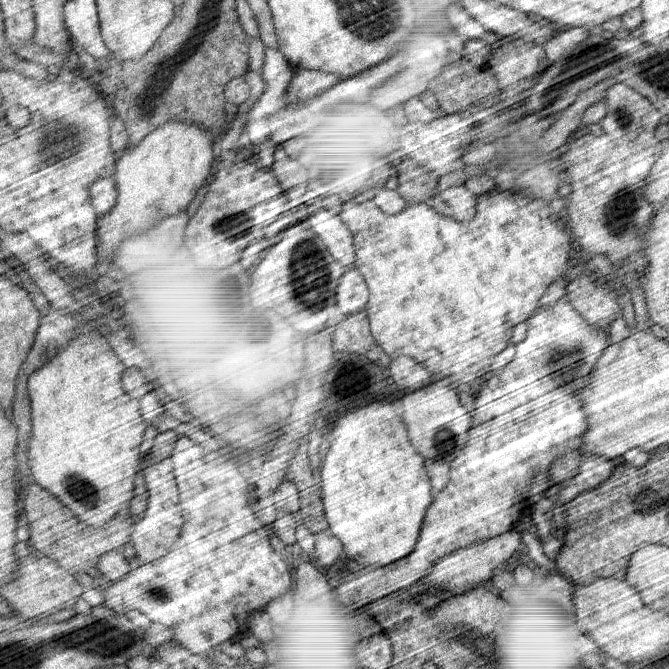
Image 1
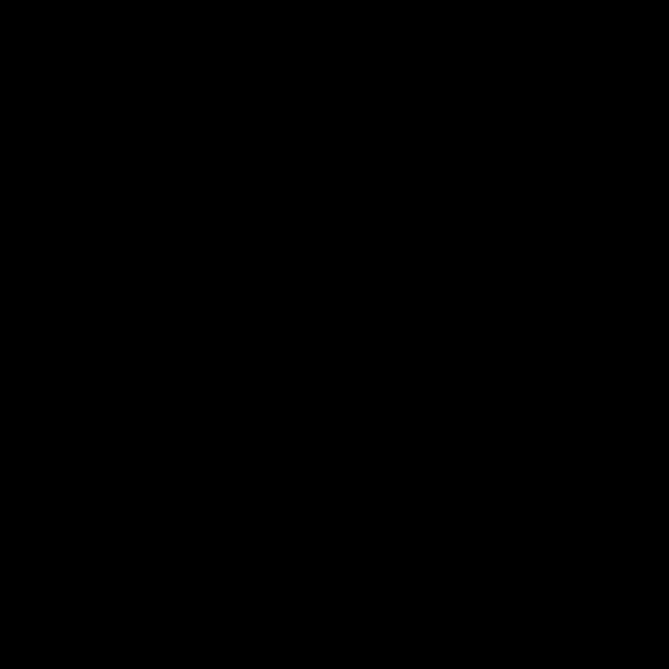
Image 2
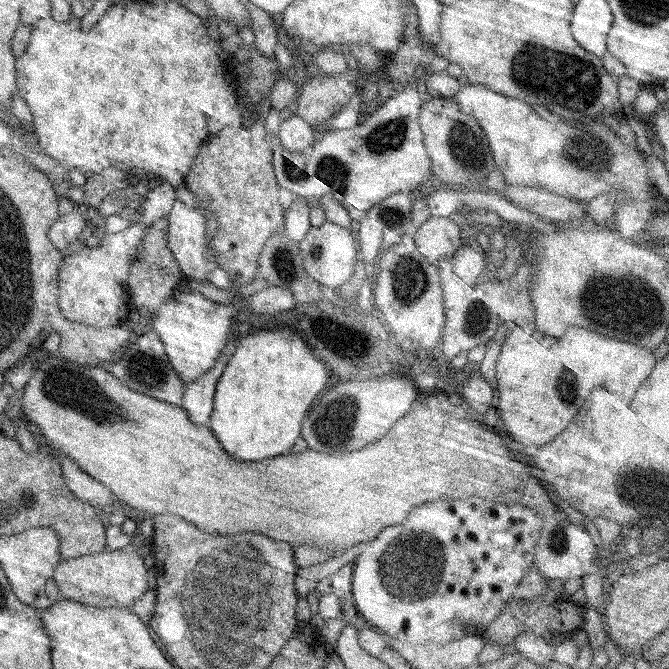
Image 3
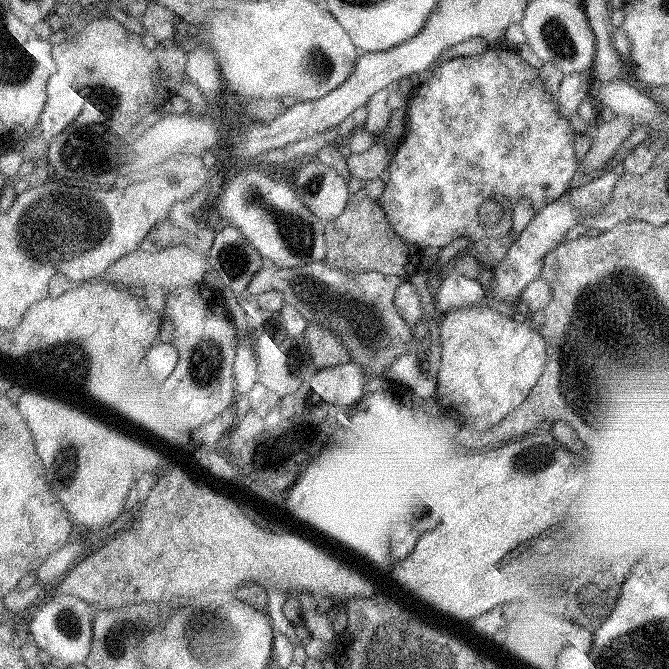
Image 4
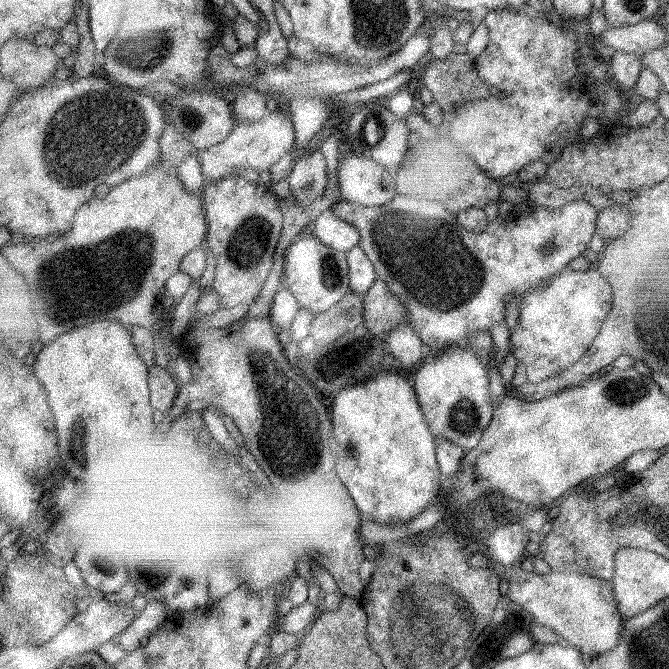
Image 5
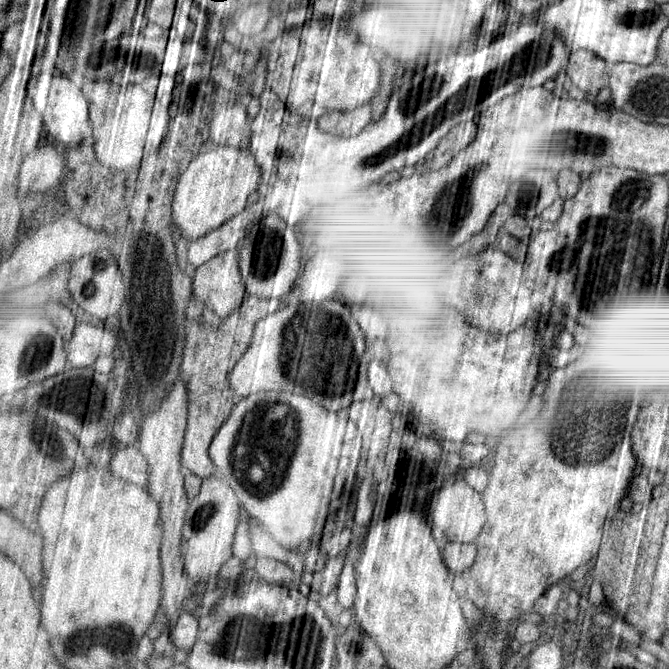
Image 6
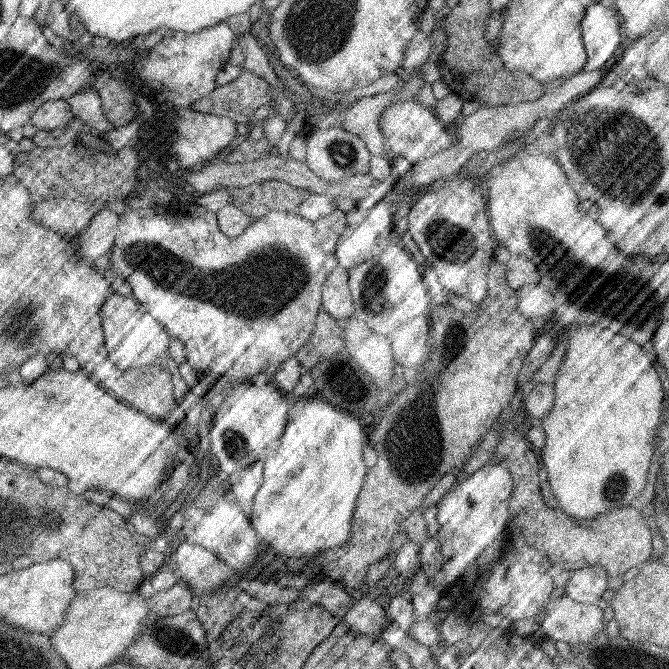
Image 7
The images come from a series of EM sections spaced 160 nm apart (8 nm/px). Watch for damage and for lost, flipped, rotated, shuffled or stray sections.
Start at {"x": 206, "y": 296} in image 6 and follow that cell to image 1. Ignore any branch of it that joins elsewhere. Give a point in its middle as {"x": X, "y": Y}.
{"x": 245, "y": 199}

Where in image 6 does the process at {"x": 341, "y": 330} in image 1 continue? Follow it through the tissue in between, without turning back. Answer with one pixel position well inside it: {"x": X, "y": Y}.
{"x": 373, "y": 419}

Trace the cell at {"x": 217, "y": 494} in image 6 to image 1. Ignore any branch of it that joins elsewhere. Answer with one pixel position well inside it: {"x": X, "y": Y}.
{"x": 163, "y": 524}

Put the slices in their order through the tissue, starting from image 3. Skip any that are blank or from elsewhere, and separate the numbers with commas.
3, 4, 5, 7, 1, 6

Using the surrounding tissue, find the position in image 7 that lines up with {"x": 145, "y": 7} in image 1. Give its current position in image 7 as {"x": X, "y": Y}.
{"x": 546, "y": 20}

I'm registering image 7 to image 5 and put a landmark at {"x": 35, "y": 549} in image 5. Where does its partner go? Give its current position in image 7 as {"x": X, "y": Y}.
{"x": 657, "y": 562}

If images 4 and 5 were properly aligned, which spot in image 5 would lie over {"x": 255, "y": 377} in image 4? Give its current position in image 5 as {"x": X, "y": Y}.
{"x": 302, "y": 283}

